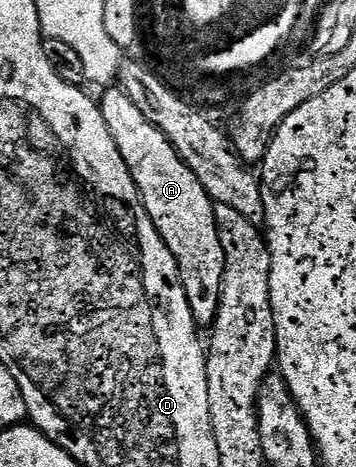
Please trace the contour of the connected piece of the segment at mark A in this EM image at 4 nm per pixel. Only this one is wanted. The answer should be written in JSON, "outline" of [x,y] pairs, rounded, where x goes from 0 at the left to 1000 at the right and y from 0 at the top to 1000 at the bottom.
{"outline":[[[312,186],[292,199],[301,201],[292,203],[289,216],[284,208],[289,253],[329,306],[329,323],[340,323],[340,340],[351,340],[351,349],[374,375],[379,398],[390,405],[390,424],[402,428],[402,441],[413,448],[419,469],[441,486],[452,512],[469,522],[497,563],[503,595],[514,608],[520,632],[531,640],[531,657],[537,672],[548,679],[548,694],[559,700],[601,698],[604,677],[621,649],[621,615],[632,589],[632,537],[621,529],[621,512],[610,503],[604,439],[593,420],[576,409],[576,400],[565,400],[553,375],[542,375],[542,366],[531,366],[531,358],[497,332],[486,306],[475,306],[466,289],[438,268],[419,263],[419,255],[407,255],[407,246],[396,246],[396,238],[385,238],[374,212],[362,212],[362,203],[346,197],[343,188]]]}

